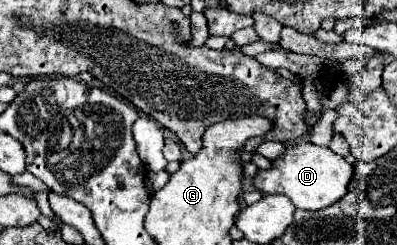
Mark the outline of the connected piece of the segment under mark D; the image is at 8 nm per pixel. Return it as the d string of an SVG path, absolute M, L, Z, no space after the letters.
M302 141L288 147L278 159L274 159L272 169L258 171L258 175L254 177L254 185L262 193L278 193L290 197L296 209L320 211L346 195L352 175L354 165L348 163L344 157L336 155L328 147L318 147L314 143Z

